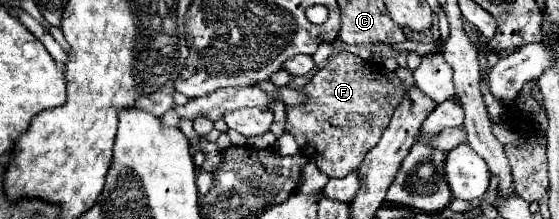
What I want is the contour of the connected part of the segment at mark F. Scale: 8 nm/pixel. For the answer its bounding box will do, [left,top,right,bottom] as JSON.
[285,51,405,177]

